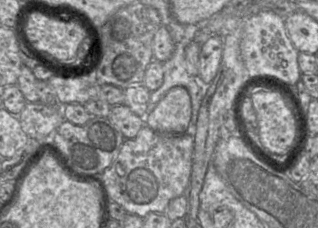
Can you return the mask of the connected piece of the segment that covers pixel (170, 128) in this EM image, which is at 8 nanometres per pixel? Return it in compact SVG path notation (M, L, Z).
M182 86L171 88L144 117L144 125L164 134L190 132L191 99Z

